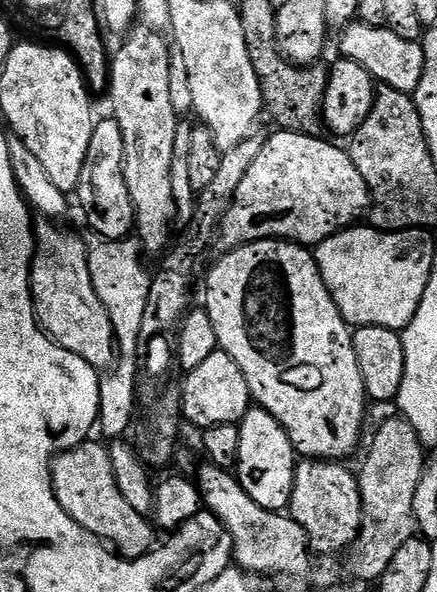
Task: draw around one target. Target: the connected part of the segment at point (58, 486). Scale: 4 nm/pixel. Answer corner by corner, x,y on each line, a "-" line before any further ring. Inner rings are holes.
86,441
70,451
62,451
53,460
53,493
59,505
63,505
70,517
94,539
108,545
122,559
138,559
155,543
153,531
149,528
150,520
135,513
135,509
123,501
123,493
119,493
119,485
115,485
108,446
104,442
93,442

